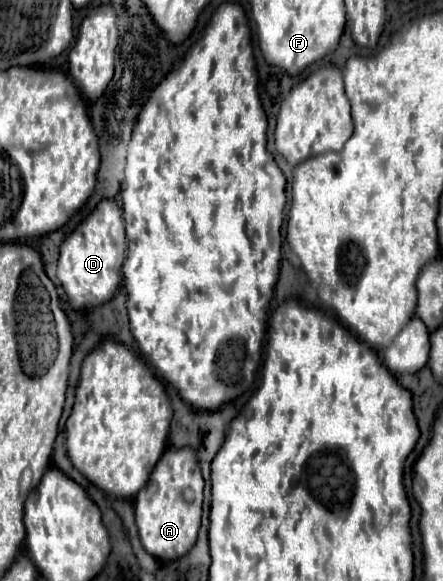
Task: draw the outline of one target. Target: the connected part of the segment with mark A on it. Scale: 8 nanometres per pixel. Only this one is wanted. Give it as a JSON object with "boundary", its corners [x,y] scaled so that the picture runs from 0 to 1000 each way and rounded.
{"boundary":[[[381,769],[350,800],[336,831],[305,855],[305,897],[323,945],[359,966],[400,966],[431,948],[454,907],[458,821],[431,769]]]}

